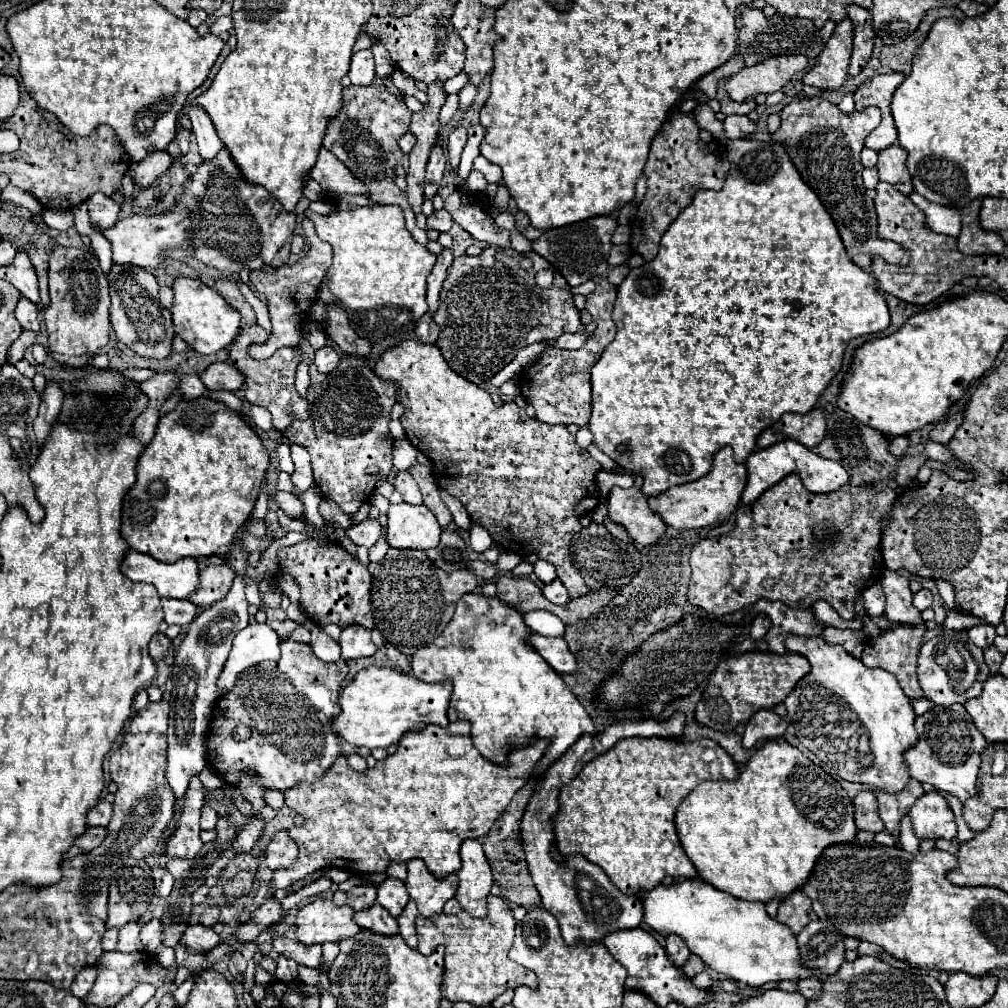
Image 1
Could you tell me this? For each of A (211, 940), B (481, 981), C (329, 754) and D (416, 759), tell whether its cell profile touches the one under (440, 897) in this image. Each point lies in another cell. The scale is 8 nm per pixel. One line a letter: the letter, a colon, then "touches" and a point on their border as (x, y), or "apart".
A: apart
B: touches (430, 915)
C: apart
D: touches (428, 869)

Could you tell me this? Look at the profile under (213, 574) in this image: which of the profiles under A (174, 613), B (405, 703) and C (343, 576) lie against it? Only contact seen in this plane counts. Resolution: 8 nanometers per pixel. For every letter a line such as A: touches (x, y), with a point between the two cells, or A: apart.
A: touches (194, 603)
B: apart
C: apart

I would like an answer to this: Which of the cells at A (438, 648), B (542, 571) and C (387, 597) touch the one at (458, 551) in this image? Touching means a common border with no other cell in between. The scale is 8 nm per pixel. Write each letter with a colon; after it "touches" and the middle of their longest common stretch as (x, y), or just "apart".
A: apart
B: apart
C: touches (441, 568)

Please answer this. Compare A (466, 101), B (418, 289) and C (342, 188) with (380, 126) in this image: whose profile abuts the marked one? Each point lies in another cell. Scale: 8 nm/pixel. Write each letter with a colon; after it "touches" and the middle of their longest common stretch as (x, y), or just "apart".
A: apart
B: touches (404, 220)
C: touches (346, 167)

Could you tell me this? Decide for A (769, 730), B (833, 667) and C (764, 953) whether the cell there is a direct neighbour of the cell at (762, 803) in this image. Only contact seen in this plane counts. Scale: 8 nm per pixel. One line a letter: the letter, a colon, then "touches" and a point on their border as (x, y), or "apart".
A: touches (768, 740)
B: touches (833, 774)
C: touches (729, 893)

